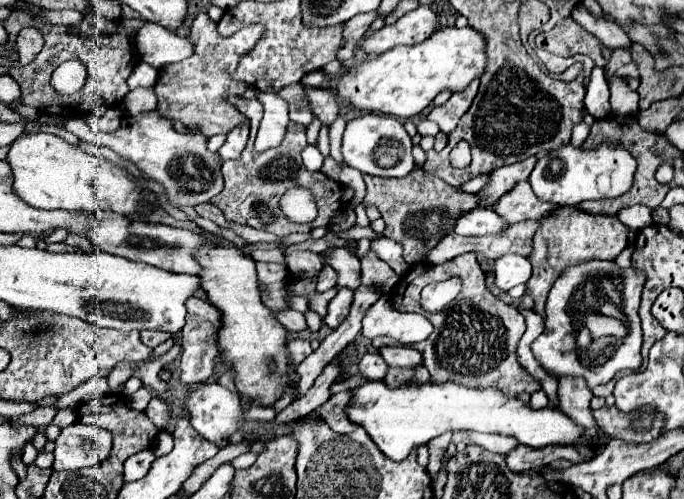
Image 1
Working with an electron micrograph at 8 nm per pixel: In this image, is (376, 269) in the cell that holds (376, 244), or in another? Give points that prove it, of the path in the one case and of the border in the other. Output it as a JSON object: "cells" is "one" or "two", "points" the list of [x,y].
{"cells":"two","points":[[371,248],[401,277]]}

